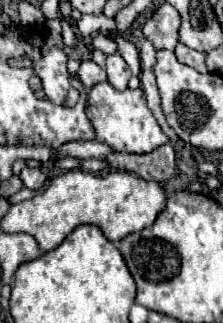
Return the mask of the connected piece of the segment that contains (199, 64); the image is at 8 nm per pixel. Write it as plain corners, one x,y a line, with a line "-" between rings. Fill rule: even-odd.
177,44
175,46
175,56
177,56
179,62
195,68
197,72
201,72
201,74
207,72
207,68
205,68
205,54
201,54
197,50
191,50
191,48
185,48
183,44

